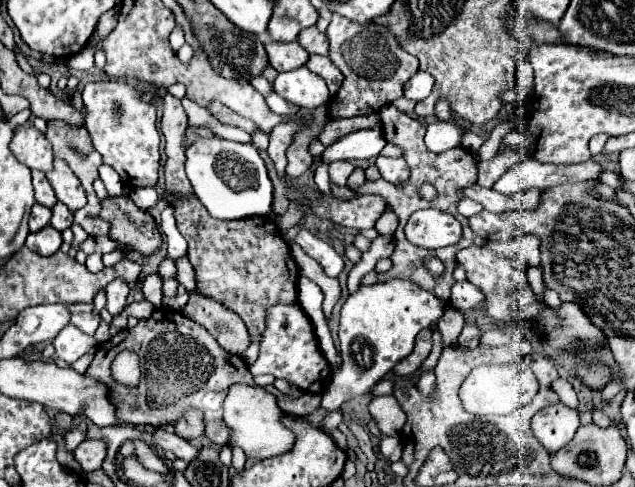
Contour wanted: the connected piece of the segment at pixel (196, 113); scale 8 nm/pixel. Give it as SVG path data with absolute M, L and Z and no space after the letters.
M182 98L182 106L188 114L188 120L190 120L190 126L194 128L208 128L212 130L216 136L222 136L222 138L228 138L228 140L234 140L234 142L250 142L250 134L236 128L236 126L228 126L228 124L222 124L218 118L214 118L208 108L204 106L198 106L196 102L192 102L190 98Z

